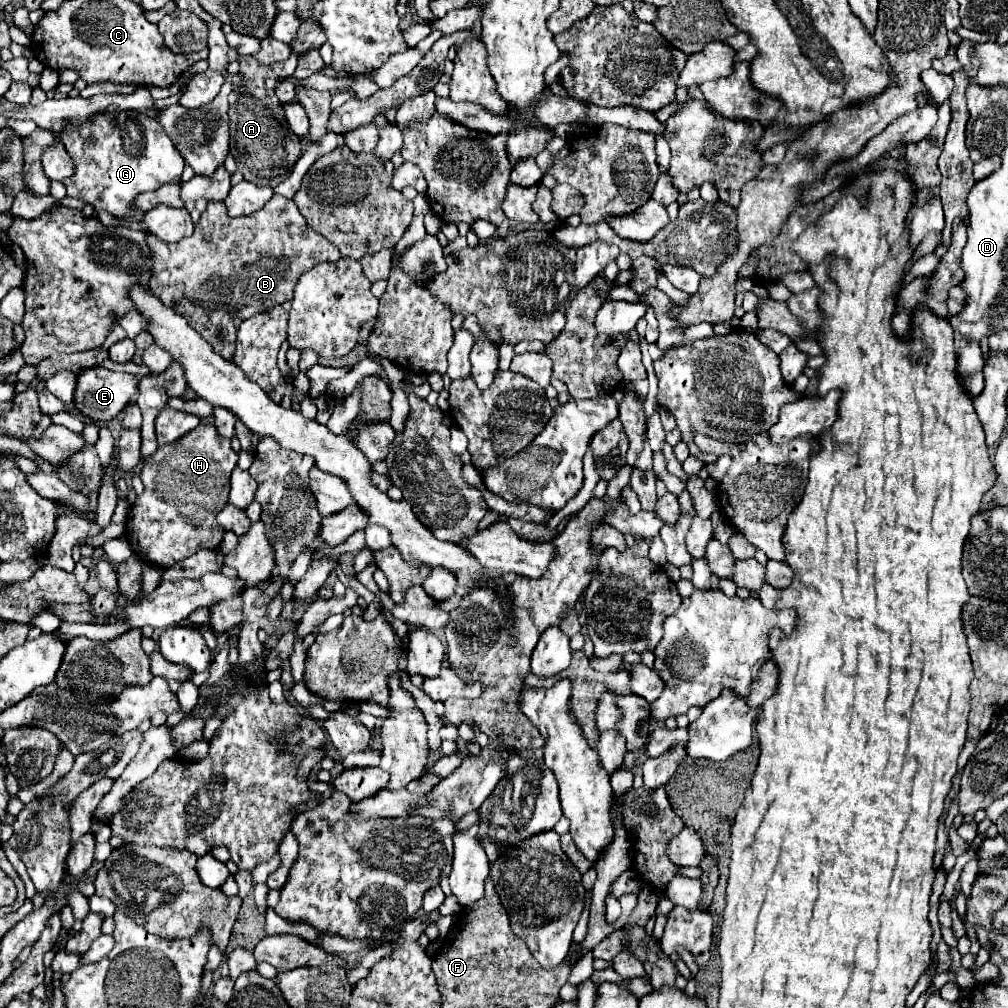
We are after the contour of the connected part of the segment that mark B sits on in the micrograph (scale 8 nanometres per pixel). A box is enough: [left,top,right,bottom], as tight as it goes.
[147,196,341,360]

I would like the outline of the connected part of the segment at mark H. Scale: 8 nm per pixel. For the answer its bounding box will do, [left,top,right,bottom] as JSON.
[125,424,237,568]

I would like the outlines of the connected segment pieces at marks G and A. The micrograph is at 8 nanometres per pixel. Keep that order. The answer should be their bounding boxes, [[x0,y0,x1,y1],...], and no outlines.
[[61,112,185,222],[229,18,327,188]]

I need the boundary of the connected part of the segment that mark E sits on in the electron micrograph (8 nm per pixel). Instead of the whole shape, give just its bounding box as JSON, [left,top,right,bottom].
[73,366,139,424]

